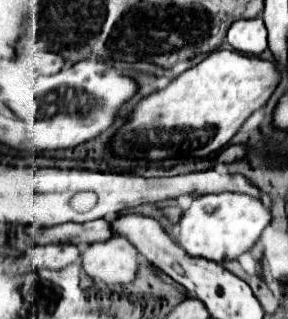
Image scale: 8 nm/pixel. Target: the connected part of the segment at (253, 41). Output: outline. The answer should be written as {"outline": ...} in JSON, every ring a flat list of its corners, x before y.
{"outline":[[239,19,229,27,227,41,241,53,261,55,267,49,267,29,261,19]]}

